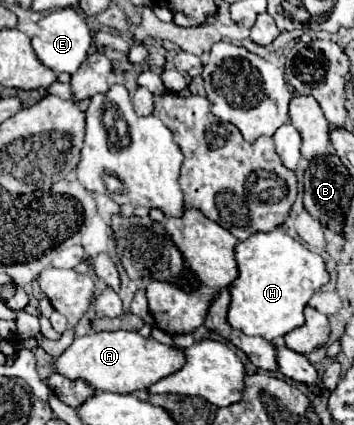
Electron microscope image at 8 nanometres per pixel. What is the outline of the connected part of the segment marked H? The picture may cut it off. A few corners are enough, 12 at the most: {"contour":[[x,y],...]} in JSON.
{"contour":[[280,227],[234,247],[228,323],[274,341],[328,281]]}

